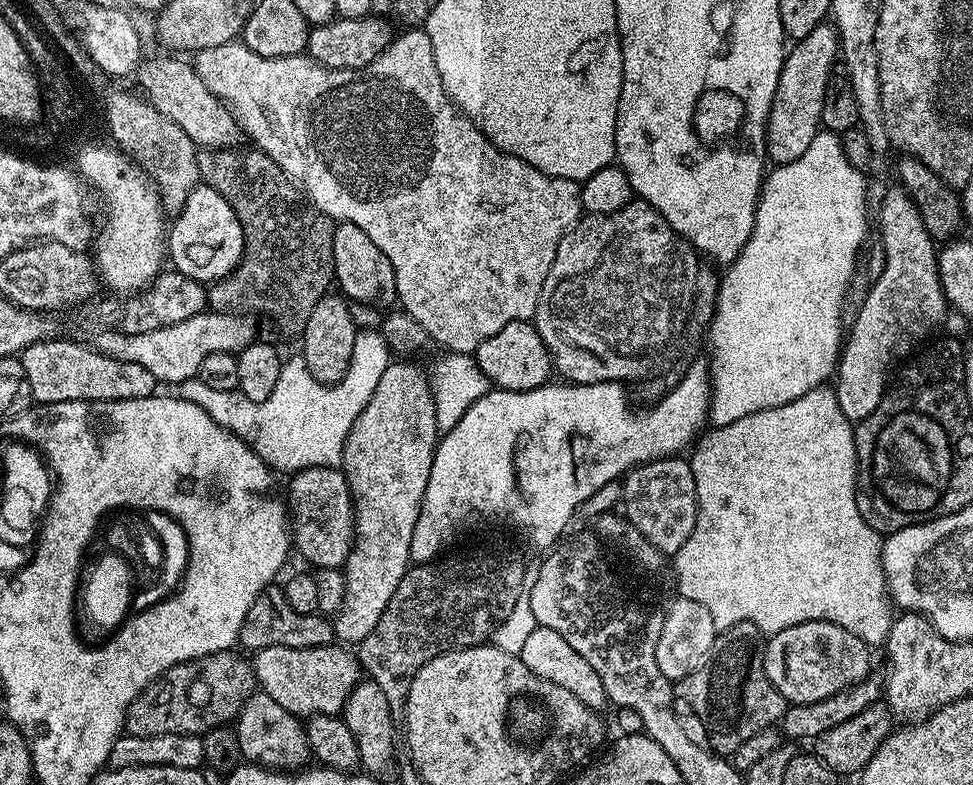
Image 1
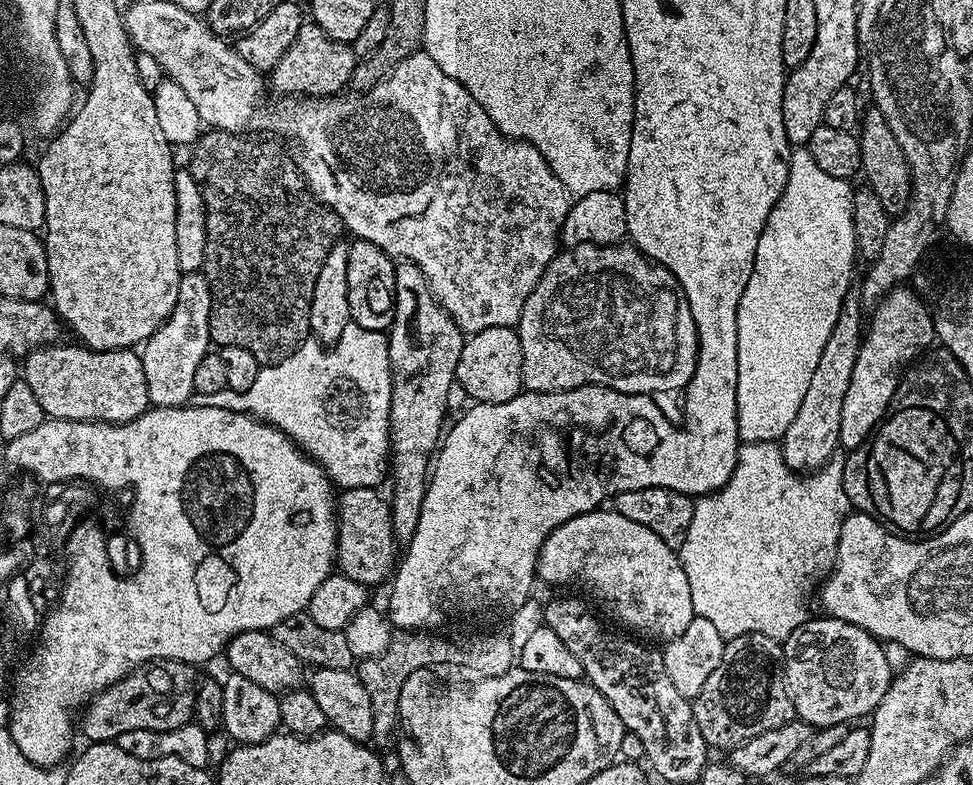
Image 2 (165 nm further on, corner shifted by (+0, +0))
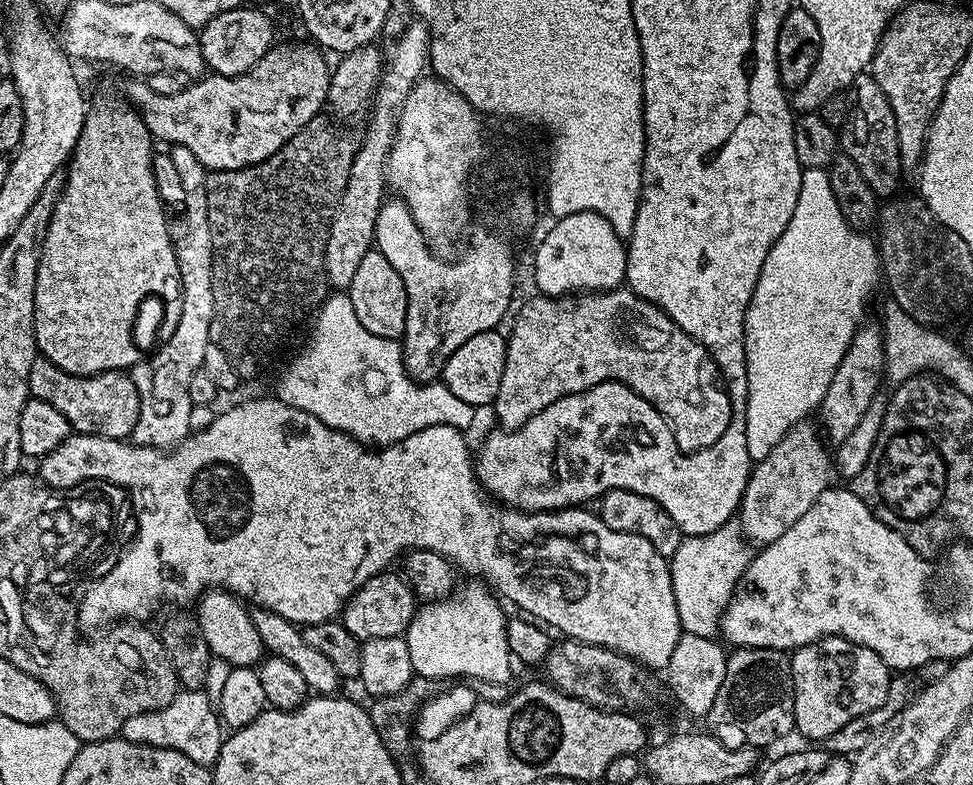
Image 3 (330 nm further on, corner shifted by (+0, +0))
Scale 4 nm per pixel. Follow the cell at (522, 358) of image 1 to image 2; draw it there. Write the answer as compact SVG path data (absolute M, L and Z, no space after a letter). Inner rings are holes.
M510 327L471 333L465 339L462 354L458 358L455 383L462 386L469 401L477 404L497 404L515 400L524 388L519 331Z

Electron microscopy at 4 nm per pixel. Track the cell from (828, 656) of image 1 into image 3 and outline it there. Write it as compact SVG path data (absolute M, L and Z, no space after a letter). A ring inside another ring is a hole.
M824 636L795 649L790 659L795 731L808 739L805 741L822 742L834 730L842 730L850 718L858 718L858 714L866 714L886 702L890 669L866 646L858 646L841 636Z

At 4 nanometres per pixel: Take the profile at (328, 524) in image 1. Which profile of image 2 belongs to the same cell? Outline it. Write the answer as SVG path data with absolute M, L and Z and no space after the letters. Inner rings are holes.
M345 488L339 493L336 509L336 559L335 567L343 576L365 586L380 584L393 575L398 563L396 547L398 541L392 532L392 509L389 501L380 497L381 493L374 488Z

